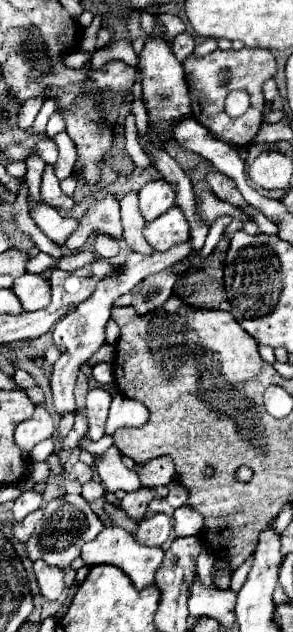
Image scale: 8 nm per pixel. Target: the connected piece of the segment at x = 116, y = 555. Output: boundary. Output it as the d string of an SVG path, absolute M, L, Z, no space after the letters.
M107 526L91 544L83 544L83 560L87 566L113 564L131 578L131 582L137 590L143 590L143 588L155 584L155 572L163 560L163 550L159 546L153 546L153 548L141 546L141 544L133 542L133 538L127 530L117 528L117 526Z

